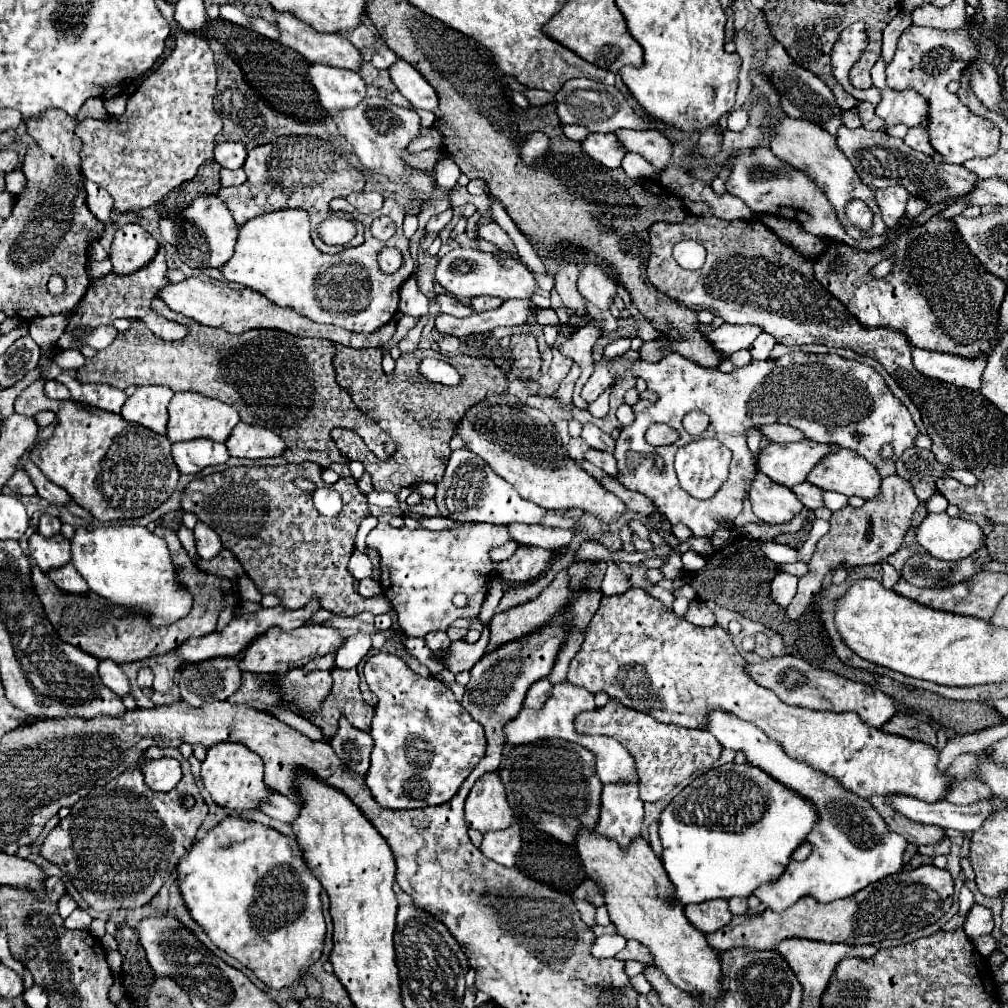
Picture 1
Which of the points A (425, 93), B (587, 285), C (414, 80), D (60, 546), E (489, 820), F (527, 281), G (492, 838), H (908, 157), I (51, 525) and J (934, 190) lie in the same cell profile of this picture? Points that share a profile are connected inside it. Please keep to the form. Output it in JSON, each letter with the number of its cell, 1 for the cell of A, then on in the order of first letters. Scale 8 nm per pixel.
{"A":1,"B":2,"C":1,"D":3,"E":4,"F":5,"G":6,"H":7,"I":8,"J":7}

